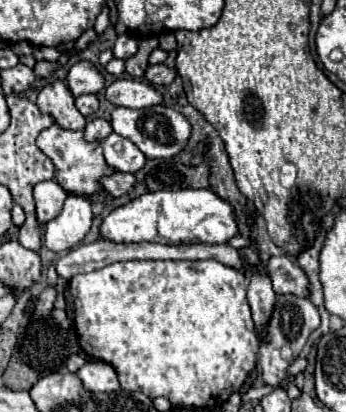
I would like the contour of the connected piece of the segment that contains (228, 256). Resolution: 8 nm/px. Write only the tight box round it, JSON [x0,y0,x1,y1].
[56,239,248,281]

